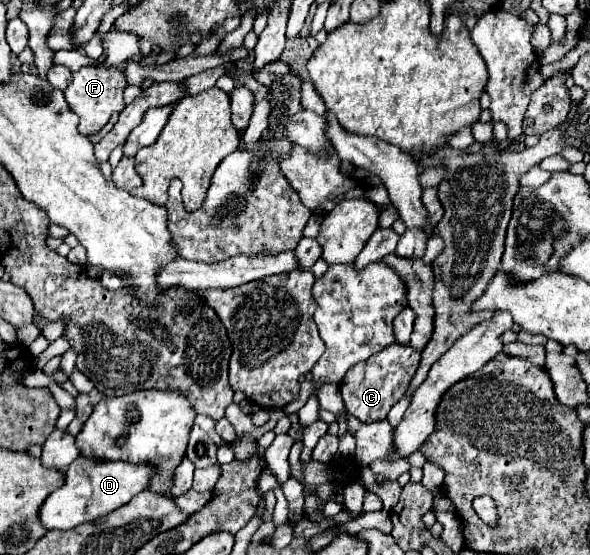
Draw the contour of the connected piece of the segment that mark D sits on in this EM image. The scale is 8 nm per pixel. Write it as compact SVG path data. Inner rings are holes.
M78 457L66 469L66 481L60 489L48 495L40 507L40 521L48 529L74 529L80 523L94 521L126 505L134 495L146 491L150 479L156 475L156 467L150 463L128 463L128 461L106 461Z

